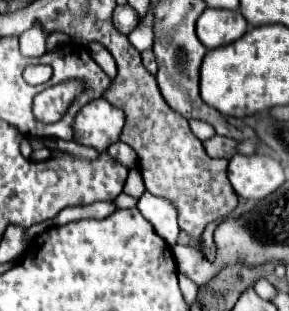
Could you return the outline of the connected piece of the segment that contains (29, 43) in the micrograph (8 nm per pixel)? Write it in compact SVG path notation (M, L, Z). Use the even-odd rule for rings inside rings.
M35 25L33 29L25 31L19 37L19 51L25 57L41 57L45 53L45 37L47 33L43 31L41 25Z

